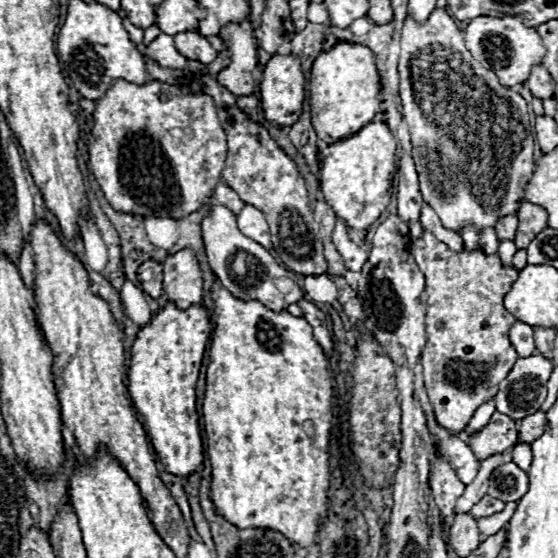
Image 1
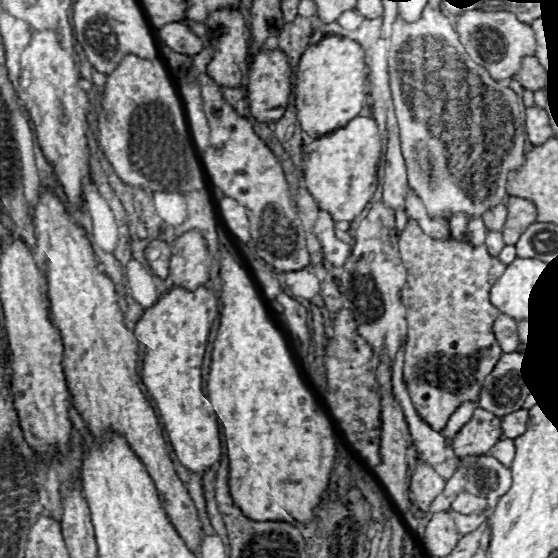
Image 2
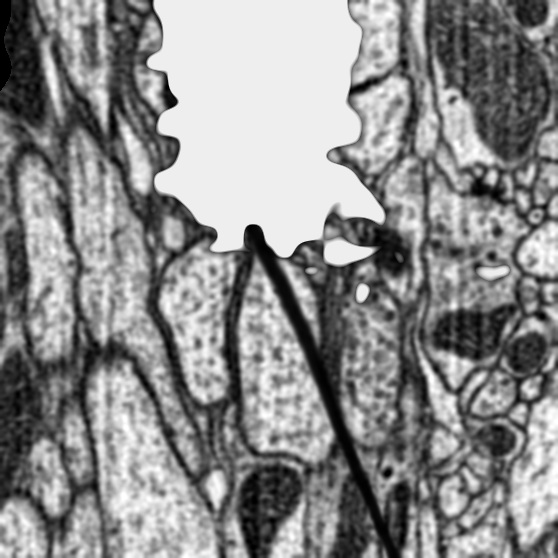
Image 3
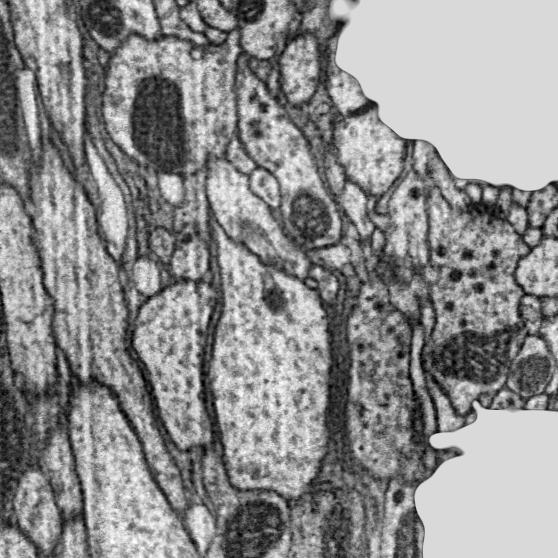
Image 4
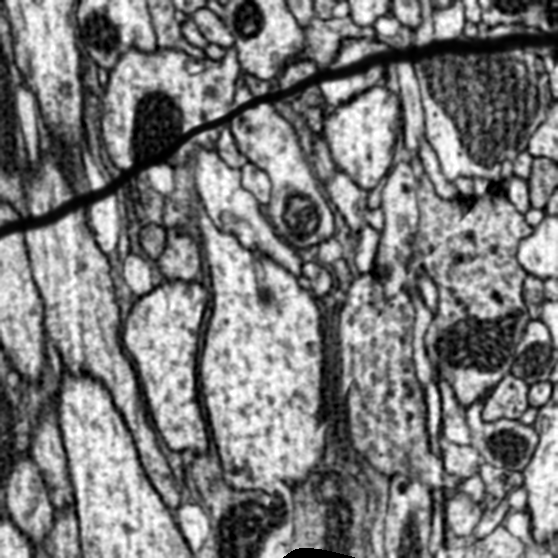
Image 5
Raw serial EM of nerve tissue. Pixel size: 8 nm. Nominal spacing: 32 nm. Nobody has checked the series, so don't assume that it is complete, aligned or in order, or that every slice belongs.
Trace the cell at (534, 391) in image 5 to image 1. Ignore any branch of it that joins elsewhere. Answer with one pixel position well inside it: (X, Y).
(531, 428)

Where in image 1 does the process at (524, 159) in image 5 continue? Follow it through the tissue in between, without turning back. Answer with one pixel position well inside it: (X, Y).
(507, 229)

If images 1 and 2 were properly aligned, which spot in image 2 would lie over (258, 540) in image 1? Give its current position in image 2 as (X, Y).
(272, 535)

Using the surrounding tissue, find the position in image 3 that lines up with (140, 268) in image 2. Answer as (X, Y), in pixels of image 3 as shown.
(172, 211)

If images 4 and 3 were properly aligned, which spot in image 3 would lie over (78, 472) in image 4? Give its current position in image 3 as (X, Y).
(91, 432)

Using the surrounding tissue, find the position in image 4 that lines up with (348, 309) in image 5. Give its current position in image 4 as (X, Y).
(356, 309)

